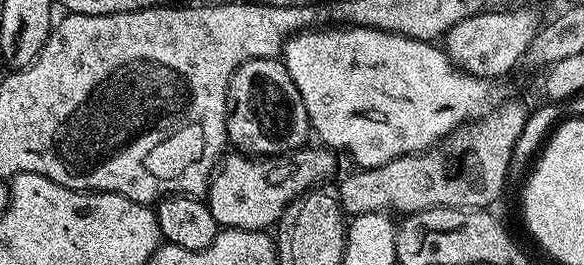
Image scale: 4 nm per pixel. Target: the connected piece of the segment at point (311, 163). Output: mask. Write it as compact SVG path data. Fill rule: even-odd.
M305 146L300 151L288 152L285 156L250 156L238 151L225 155L213 175L212 183L208 186L206 197L206 203L214 214L217 225L221 229L241 228L255 232L271 229L291 200L298 198L310 188L323 185L335 174L337 153L323 146L312 147Z

